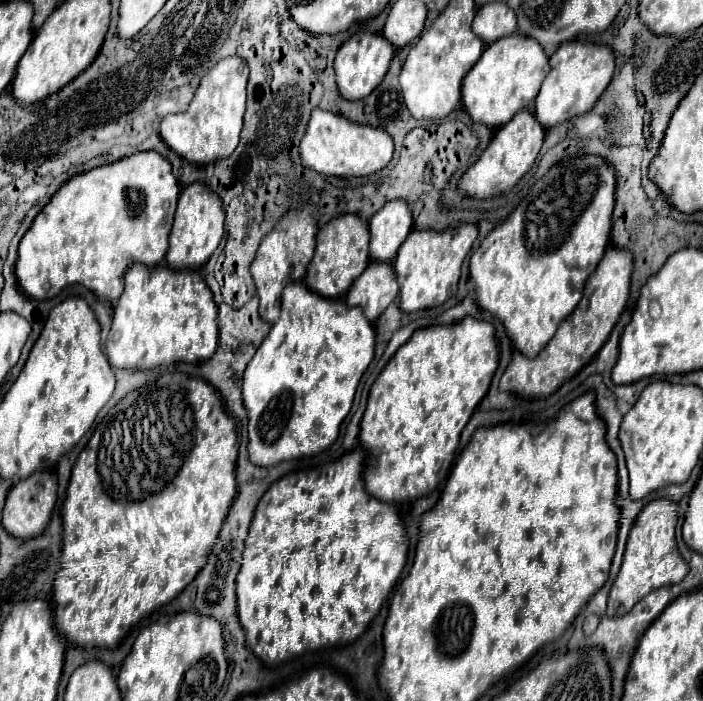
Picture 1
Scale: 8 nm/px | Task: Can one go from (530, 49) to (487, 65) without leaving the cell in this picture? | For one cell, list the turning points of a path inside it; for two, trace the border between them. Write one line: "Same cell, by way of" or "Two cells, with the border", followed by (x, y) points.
Same cell, by way of (508, 61)

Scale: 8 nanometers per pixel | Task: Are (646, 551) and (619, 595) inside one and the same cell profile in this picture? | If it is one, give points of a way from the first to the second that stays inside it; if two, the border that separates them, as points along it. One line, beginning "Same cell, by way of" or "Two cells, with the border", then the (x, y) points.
Same cell, by way of (635, 559), (623, 585)

